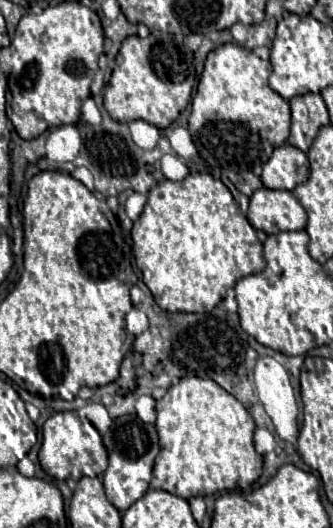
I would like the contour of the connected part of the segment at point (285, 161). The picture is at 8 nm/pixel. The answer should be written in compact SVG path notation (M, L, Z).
M292 145L276 147L262 169L262 183L268 189L294 191L294 187L306 183L308 177L310 177L308 157L306 153Z

